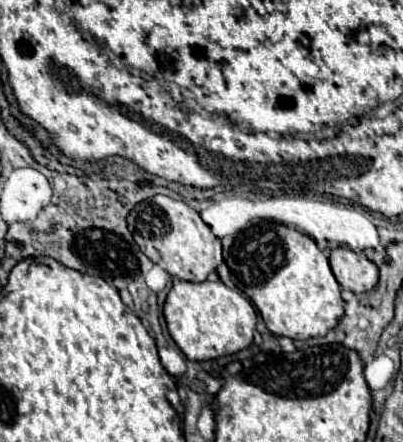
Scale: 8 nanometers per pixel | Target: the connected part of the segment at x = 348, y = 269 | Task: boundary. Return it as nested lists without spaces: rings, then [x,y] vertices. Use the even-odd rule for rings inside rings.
[[[338,246],[330,254],[330,268],[344,290],[368,292],[378,282],[378,268],[364,254],[356,254],[346,246]]]

